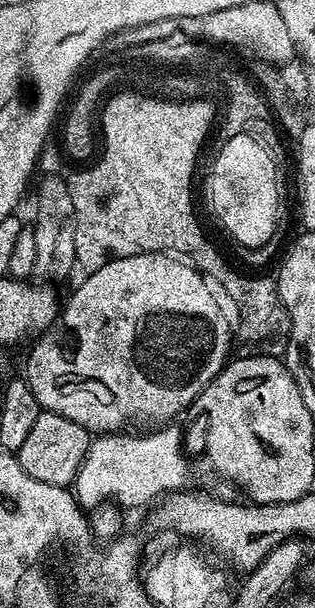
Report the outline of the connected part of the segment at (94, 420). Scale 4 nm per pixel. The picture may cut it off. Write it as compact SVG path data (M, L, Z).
M140 252L136 256L124 256L123 258L113 258L108 264L104 264L104 268L96 268L95 270L89 271L85 275L86 279L75 288L70 294L70 299L65 299L64 305L61 307L60 313L53 326L46 327L41 334L37 335L34 347L30 350L30 355L26 358L26 371L24 371L24 377L26 383L32 388L32 396L36 396L39 407L42 410L51 410L56 412L60 416L68 416L68 420L76 420L76 424L80 424L85 430L90 431L91 435L101 436L104 434L113 434L115 432L125 431L127 428L158 428L163 424L170 424L175 421L174 417L177 416L181 410L186 410L191 405L192 407L198 401L198 395L201 394L202 390L209 382L214 379L222 370L222 367L226 365L228 359L231 357L230 354L230 322L226 319L226 314L222 311L222 306L218 303L216 295L210 291L211 283L207 281L201 270L195 268L189 261L183 260L178 256L171 256L166 252Z

